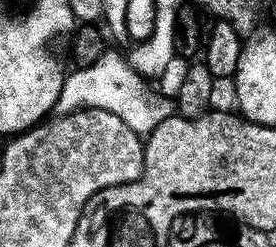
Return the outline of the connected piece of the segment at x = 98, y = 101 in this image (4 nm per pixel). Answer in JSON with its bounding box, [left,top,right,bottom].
[53,48,175,136]

